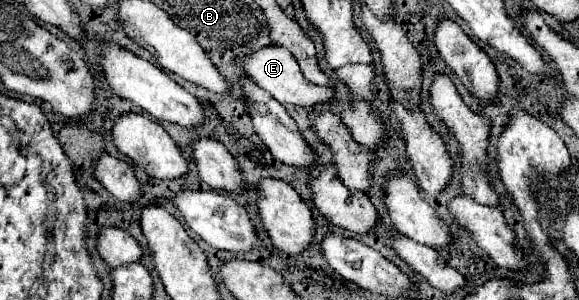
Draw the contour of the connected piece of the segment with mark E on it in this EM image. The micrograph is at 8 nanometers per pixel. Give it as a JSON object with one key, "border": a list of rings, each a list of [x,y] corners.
{"border":[[[265,46],[261,50],[249,52],[249,54],[241,54],[237,56],[235,64],[239,68],[243,68],[249,78],[263,90],[267,90],[277,102],[281,102],[283,106],[287,104],[295,104],[295,106],[315,106],[317,102],[327,102],[333,98],[333,92],[325,86],[317,86],[313,82],[309,82],[303,74],[301,68],[297,64],[297,60],[293,58],[293,54],[285,48],[279,46]]]}

